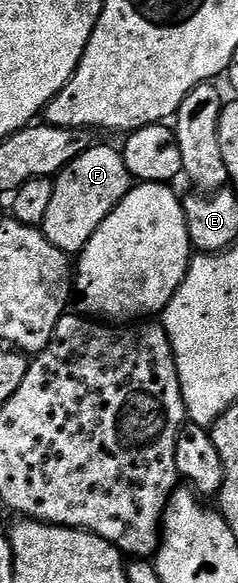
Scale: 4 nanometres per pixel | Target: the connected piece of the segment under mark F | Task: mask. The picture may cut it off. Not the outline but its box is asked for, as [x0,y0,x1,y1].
[40,143,132,255]

